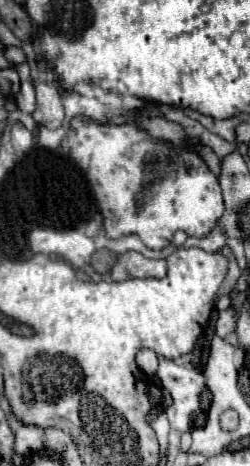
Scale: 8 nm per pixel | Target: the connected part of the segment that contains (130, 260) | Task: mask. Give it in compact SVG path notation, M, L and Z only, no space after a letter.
M133 250L121 254L115 266L111 268L111 278L117 282L129 278L163 278L165 274L167 274L165 260L151 260Z

